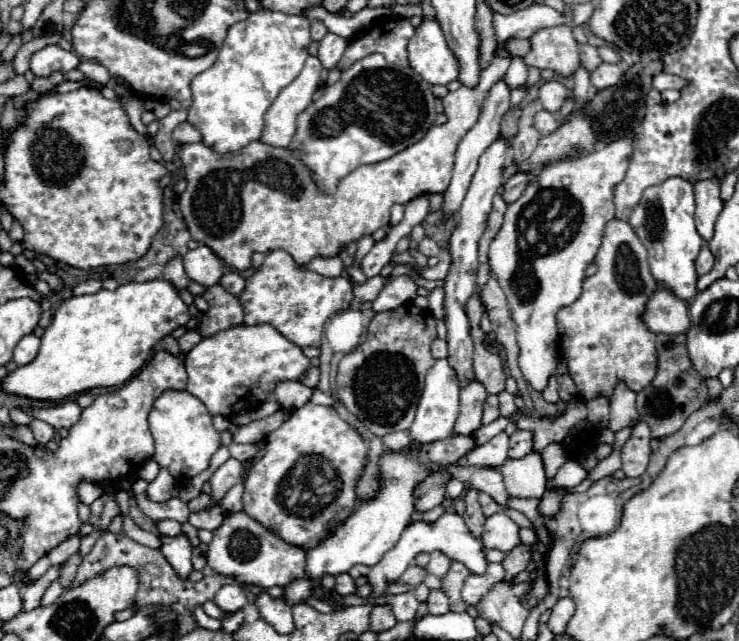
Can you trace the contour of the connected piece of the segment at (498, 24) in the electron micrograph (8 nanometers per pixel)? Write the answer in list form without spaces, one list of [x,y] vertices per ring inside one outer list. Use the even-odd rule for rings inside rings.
[[[531,5],[527,9],[515,11],[511,15],[493,15],[493,29],[497,35],[497,45],[509,41],[509,39],[529,39],[535,35],[539,29],[545,27],[555,27],[567,23],[567,17],[557,13],[555,9],[547,5]]]

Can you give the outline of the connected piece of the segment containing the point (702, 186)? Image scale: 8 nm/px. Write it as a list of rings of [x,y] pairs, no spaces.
[[[701,179],[695,183],[695,225],[699,235],[709,241],[713,237],[713,225],[723,211],[723,199],[719,197],[719,179]]]

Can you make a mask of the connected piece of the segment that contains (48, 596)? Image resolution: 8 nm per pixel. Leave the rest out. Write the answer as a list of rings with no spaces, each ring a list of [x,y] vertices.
[[[53,581],[44,593],[41,600],[41,605],[48,606],[50,604],[53,604],[59,598],[62,591],[63,588],[61,584],[58,581]]]

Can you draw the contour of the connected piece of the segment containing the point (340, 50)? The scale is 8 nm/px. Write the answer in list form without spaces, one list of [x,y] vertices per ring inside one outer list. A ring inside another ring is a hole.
[[[327,33],[323,37],[323,41],[319,43],[319,61],[323,63],[325,69],[335,69],[337,63],[341,61],[341,55],[345,53],[347,49],[347,41],[341,39],[339,35],[333,35],[333,33]]]

